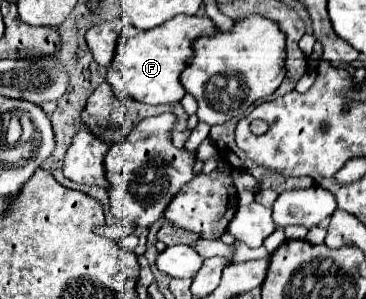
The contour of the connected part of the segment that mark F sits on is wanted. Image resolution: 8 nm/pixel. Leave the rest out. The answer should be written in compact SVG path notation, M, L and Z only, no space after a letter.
M175 16L165 24L151 28L149 32L137 32L133 38L125 38L119 42L113 62L107 68L105 82L109 82L119 98L131 98L143 104L173 104L185 96L181 88L179 74L189 60L191 44L199 36L211 36L215 32L215 24L209 18L199 16Z

